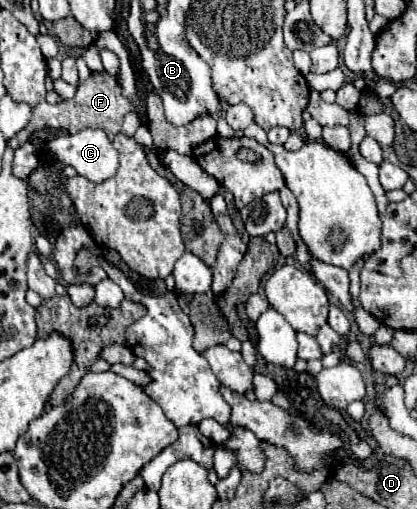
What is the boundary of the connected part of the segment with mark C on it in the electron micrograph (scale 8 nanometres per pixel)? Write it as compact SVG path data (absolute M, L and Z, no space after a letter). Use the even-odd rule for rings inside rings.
M83 129L75 135L61 135L53 141L47 141L47 149L65 165L71 165L81 177L101 183L117 173L119 161L117 161L117 151L113 143L107 139L107 135L101 129Z

